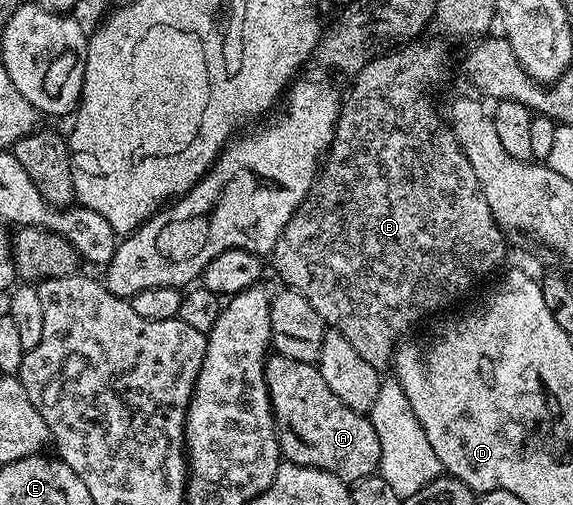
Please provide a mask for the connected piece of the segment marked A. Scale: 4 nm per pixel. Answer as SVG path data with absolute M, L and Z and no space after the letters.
M272 355L269 356L267 365L264 366L262 381L266 386L267 404L271 405L272 413L276 417L280 452L287 464L321 469L345 483L362 481L379 470L382 447L378 441L378 431L374 431L372 426L371 416L346 407L346 403L342 403L342 399L338 399L338 395L330 391L326 379L322 379L320 370L315 364Z

